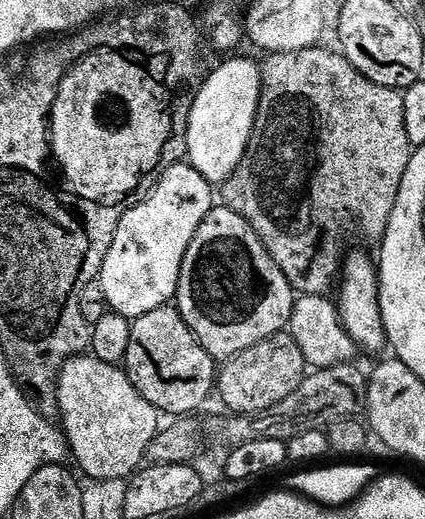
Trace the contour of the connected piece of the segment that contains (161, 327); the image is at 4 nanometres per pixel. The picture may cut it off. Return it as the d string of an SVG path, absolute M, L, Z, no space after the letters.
M156 305L153 313L145 313L140 319L131 323L131 336L127 346L125 360L127 379L137 389L137 393L149 405L153 405L160 413L175 415L174 417L187 417L195 411L207 398L212 398L213 388L217 383L217 363L210 353L199 344L199 340L191 334L185 321L178 311L171 305Z

